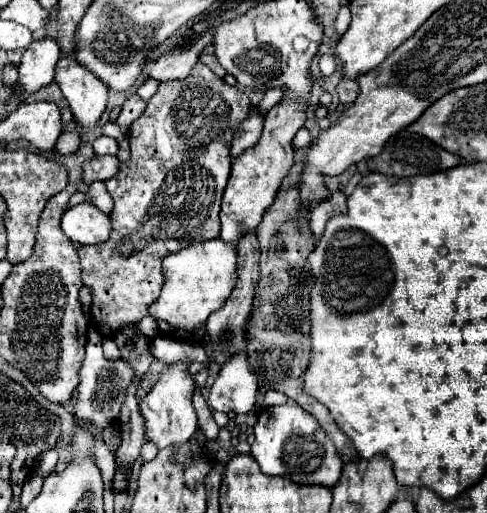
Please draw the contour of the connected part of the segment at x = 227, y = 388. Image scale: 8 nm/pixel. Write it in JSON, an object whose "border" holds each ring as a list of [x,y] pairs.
{"border":[[[241,353],[223,365],[219,379],[209,391],[209,405],[213,411],[223,413],[249,413],[257,403],[257,379],[247,363],[247,355]]]}

